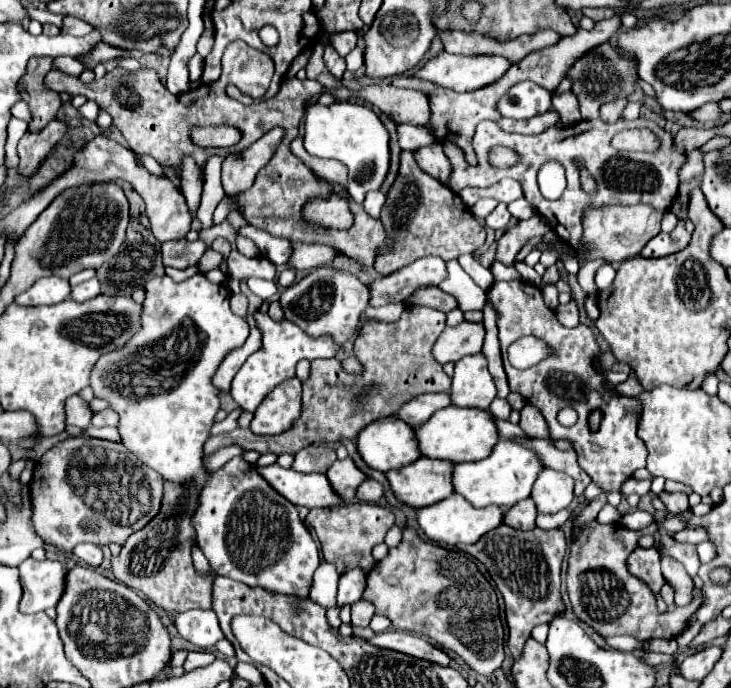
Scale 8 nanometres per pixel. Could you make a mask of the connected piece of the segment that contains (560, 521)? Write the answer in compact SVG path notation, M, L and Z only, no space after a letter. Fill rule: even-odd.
M562 509L562 511L558 511L558 513L554 513L554 515L538 515L538 519L536 519L536 525L540 527L540 529L558 529L558 527L562 527L566 521L570 521L572 519L572 511L570 509Z

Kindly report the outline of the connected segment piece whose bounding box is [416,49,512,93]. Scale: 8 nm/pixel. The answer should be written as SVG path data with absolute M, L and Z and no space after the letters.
M444 49L438 57L430 59L416 75L428 81L434 81L440 87L454 91L474 91L484 85L498 81L512 61L500 55L478 55L478 57L460 57L450 55Z

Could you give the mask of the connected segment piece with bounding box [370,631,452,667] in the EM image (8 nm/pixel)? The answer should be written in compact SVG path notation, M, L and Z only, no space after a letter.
M384 631L384 633L374 635L370 639L370 643L380 649L392 649L392 651L408 653L410 657L426 659L426 661L438 663L442 667L450 667L450 663L452 663L452 657L446 651L442 651L440 647L432 645L430 641L426 641L418 635L412 635L408 631Z

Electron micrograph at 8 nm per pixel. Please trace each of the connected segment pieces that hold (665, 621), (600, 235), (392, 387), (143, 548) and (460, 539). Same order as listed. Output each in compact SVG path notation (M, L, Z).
M596 519L582 525L576 539L570 545L568 553L568 571L566 571L566 587L568 597L574 611L584 613L584 623L590 623L594 631L600 635L632 635L640 641L648 639L672 639L676 637L690 615L702 603L701 591L695 586L693 599L686 607L676 607L674 604L674 589L666 583L661 589L661 595L667 604L666 613L656 609L654 593L640 579L632 577L626 569L628 555L638 547L638 539L647 533L654 533L657 523L653 523L642 531L630 531L620 523L602 525Z
M632 205L632 207L604 207L588 209L584 213L584 245L588 247L588 259L604 259L608 263L626 261L642 251L642 247L660 233L662 213L650 205Z
M408 307L408 309L404 309L402 317L394 323L364 321L358 339L354 341L356 357L362 363L360 375L346 373L346 371L338 369L336 359L312 361L312 377L304 383L304 395L302 395L304 411L292 429L288 429L276 437L260 437L260 435L250 433L250 429L234 429L234 431L224 433L224 435L214 435L214 437L208 437L208 441L204 443L204 457L212 455L214 451L218 451L220 447L226 447L226 445L240 445L246 449L258 449L260 453L276 453L276 455L292 453L294 455L296 451L300 451L312 443L318 443L318 445L320 443L334 443L334 441L342 441L344 437L356 439L360 429L364 429L372 421L396 415L400 405L404 405L406 401L410 401L422 393L446 393L446 391L450 391L452 379L442 371L442 365L430 353L438 335L446 327L444 323L446 323L446 313L430 309L430 307Z
M164 481L164 497L160 513L140 531L128 537L118 559L112 559L112 573L118 581L144 593L154 605L166 613L182 613L188 609L212 609L212 585L216 573L200 575L192 561L192 513L196 511L200 491L192 485L172 485Z
M458 493L424 509L418 509L418 523L424 529L424 533L436 541L442 547L454 547L458 543L476 543L484 533L496 529L502 525L504 519L504 509L498 505L488 505L488 507L474 507L470 501L460 497Z

